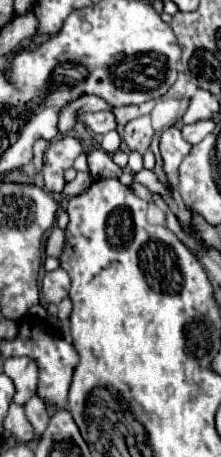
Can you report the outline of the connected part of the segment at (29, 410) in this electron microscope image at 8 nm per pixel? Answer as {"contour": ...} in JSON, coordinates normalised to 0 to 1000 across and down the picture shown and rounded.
{"contour":[[[154,862],[127,880],[118,880],[118,910],[127,919],[145,923],[154,932],[154,945],[163,945],[163,963],[190,954],[190,941],[208,941],[208,928],[217,928],[217,888],[199,880],[199,871],[181,871],[172,862]]]}

